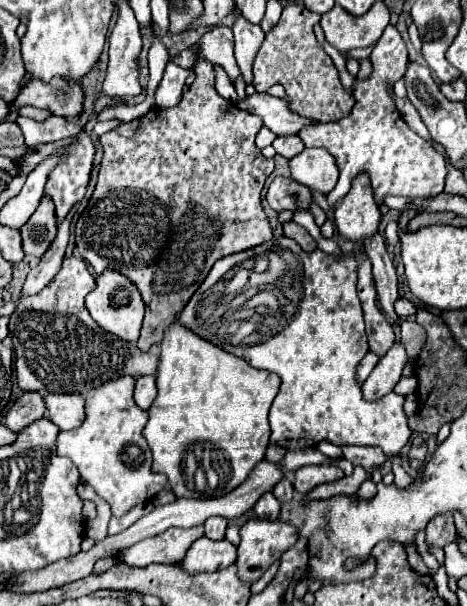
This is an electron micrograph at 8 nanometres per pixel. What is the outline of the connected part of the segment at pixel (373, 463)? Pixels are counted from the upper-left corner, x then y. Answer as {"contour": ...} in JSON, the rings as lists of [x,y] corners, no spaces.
{"contour":[[[346,445],[346,447],[342,447],[342,451],[344,451],[344,457],[352,465],[360,465],[360,467],[366,469],[368,479],[372,479],[374,467],[382,467],[384,461],[388,459],[382,453],[382,449],[376,449],[376,447],[352,447],[352,445]]]}

